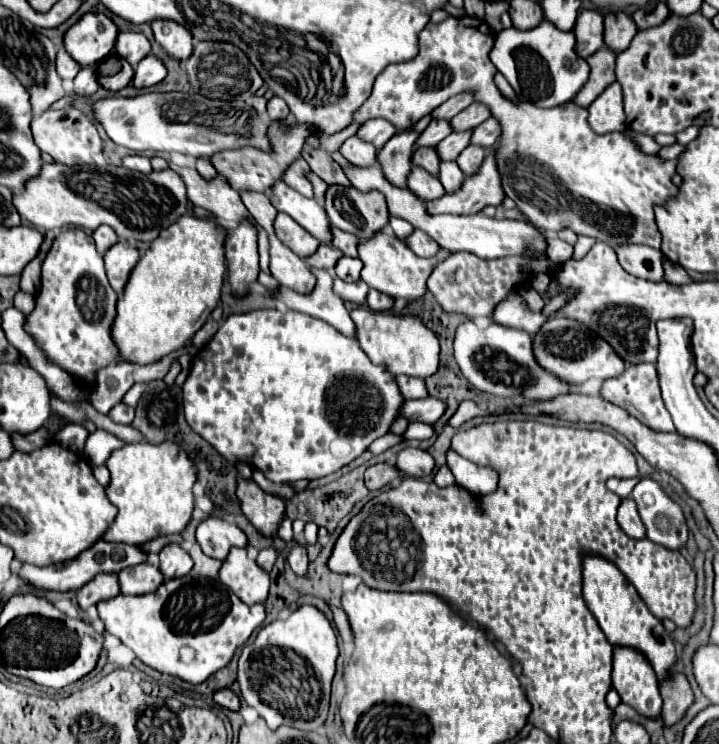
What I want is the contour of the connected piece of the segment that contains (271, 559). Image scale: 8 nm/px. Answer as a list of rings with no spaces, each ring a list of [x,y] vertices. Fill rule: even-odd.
[[[269,547],[269,549],[263,549],[261,553],[259,553],[259,557],[257,557],[257,565],[261,567],[261,569],[265,569],[267,573],[271,571],[271,567],[273,567],[273,563],[277,561],[277,553],[275,553],[275,549],[273,547]]]

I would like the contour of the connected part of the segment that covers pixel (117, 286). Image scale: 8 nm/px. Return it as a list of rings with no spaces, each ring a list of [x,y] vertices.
[[[117,243],[105,253],[103,259],[105,259],[109,283],[115,289],[115,293],[121,297],[129,281],[129,275],[139,261],[139,251],[137,247],[127,247],[127,243]]]

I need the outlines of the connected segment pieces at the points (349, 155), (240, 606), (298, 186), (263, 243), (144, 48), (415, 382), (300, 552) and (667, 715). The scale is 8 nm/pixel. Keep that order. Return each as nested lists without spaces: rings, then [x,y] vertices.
[[[351,137],[347,139],[339,153],[351,163],[351,165],[357,165],[357,167],[371,167],[377,163],[377,149],[373,145],[369,145],[367,141],[359,139],[359,137]]]
[[[179,577],[165,581],[155,593],[149,595],[119,595],[109,601],[97,605],[99,617],[103,619],[107,631],[123,641],[123,645],[131,647],[137,659],[159,673],[167,673],[191,685],[199,685],[207,681],[213,673],[227,667],[237,651],[251,633],[263,623],[265,607],[263,605],[245,605],[239,597],[233,597],[233,591],[227,589],[219,579],[203,579],[203,577]]]
[[[299,159],[299,161],[295,161],[287,171],[285,171],[285,175],[283,175],[283,181],[289,185],[289,187],[293,187],[295,191],[299,191],[301,195],[305,195],[305,197],[313,197],[313,185],[311,185],[311,181],[307,179],[307,173],[309,173],[311,169],[309,169],[309,165],[303,161],[303,159]]]
[[[257,227],[257,243],[259,243],[259,266],[265,273],[269,273],[269,241],[267,241],[267,233]]]
[[[133,31],[119,33],[117,45],[115,45],[115,53],[121,59],[129,61],[131,67],[135,67],[141,59],[145,59],[151,53],[151,43],[141,33],[133,33]]]
[[[397,375],[395,381],[397,381],[397,387],[401,389],[403,399],[427,397],[427,389],[425,389],[425,381],[423,379],[413,379],[413,377],[405,377],[405,375]]]
[[[293,541],[287,561],[289,561],[291,569],[293,569],[297,575],[303,577],[303,575],[307,573],[307,565],[309,565],[309,561],[307,561],[307,547],[305,547],[303,541]]]
[[[673,671],[669,681],[661,683],[661,697],[663,697],[663,723],[667,727],[681,721],[695,701],[687,677],[677,671]]]

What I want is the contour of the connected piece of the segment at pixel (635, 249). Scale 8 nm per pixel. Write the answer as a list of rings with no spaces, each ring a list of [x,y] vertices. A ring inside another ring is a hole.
[[[617,245],[615,253],[627,273],[649,281],[663,281],[663,253],[659,249],[649,249],[647,245]]]

